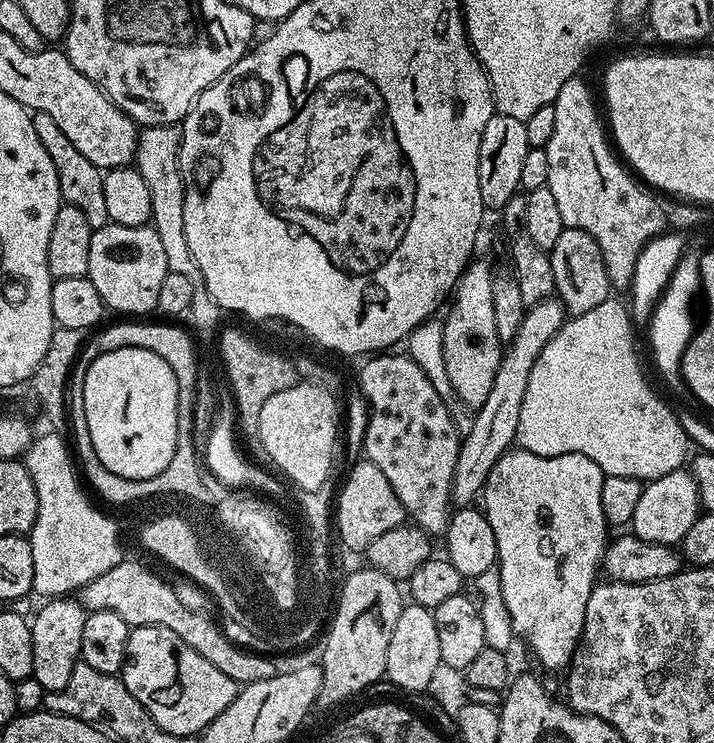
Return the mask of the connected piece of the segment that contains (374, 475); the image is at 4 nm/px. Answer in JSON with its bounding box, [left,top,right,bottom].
[334,458,406,550]

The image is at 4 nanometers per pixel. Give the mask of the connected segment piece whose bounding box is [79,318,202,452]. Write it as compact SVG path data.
M124 318L121 321L121 324L105 323L99 330L93 331L85 339L84 347L80 349L79 363L87 366L90 362L94 362L94 358L119 348L145 348L154 354L158 354L158 358L162 358L166 362L166 366L170 366L170 370L174 370L174 378L178 382L178 414L180 415L178 430L180 433L178 434L176 447L179 448L180 452L197 451L198 444L188 444L188 423L193 421L194 413L192 411L197 411L198 408L193 392L195 390L196 379L202 369L199 363L196 364L197 341L193 338L191 340L188 337L187 330L179 328L176 325L179 323L176 322L164 322L168 324L144 324L148 322L140 318Z

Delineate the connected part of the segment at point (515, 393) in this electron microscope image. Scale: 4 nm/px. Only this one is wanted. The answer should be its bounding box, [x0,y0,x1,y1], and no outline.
[452,298,566,506]

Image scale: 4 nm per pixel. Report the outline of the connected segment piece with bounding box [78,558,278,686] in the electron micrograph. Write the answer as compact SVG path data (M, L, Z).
M121 559L120 563L106 570L106 574L98 574L94 582L86 582L86 586L78 590L78 599L88 612L114 610L114 614L118 614L118 618L122 618L129 626L141 628L149 624L174 630L174 634L178 634L186 646L198 650L206 662L218 666L218 670L222 670L222 674L226 674L226 678L238 686L262 682L278 671L278 665L267 655L256 650L247 652L232 644L231 638L210 617L195 612L158 573L151 572L146 565L139 564L136 560Z

